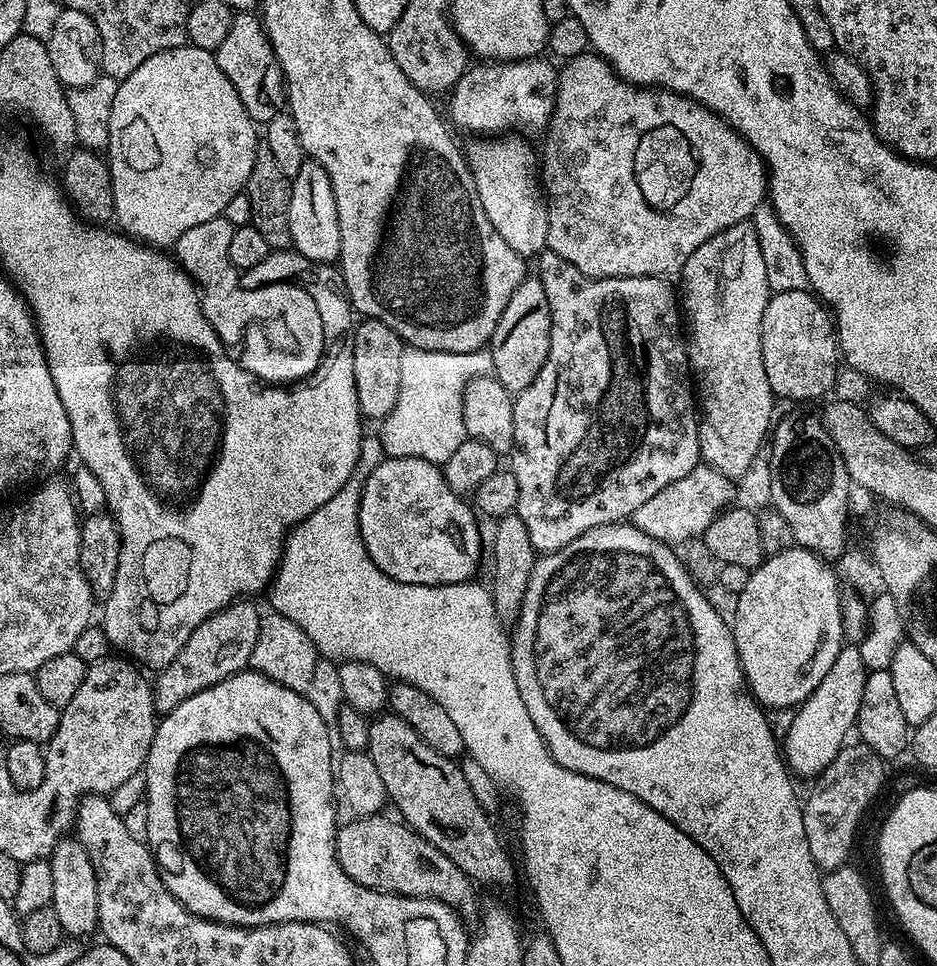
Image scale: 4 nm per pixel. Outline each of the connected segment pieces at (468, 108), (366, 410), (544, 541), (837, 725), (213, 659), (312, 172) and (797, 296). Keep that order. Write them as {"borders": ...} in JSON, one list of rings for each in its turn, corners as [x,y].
{"borders":[[[[533,58],[530,60],[513,60],[511,62],[476,62],[473,63],[458,78],[458,82],[453,86],[448,100],[447,115],[452,115],[451,123],[457,124],[460,128],[465,128],[472,134],[504,134],[517,124],[518,127],[547,129],[548,121],[552,118],[552,111],[556,105],[556,82],[557,73],[552,72],[550,65],[544,58]]],[[[361,319],[351,337],[352,357],[354,358],[354,386],[358,390],[358,406],[361,417],[380,422],[392,414],[401,403],[399,398],[401,383],[401,361],[405,343],[398,333],[381,320]]],[[[547,250],[540,253],[538,263],[538,279],[542,282],[542,290],[546,290],[546,302],[550,302],[550,350],[542,370],[538,370],[538,378],[534,378],[531,386],[519,392],[514,400],[514,447],[510,453],[510,471],[518,482],[515,515],[524,519],[530,542],[536,547],[537,553],[543,554],[558,551],[594,526],[627,521],[634,510],[638,510],[642,502],[654,498],[658,490],[670,486],[670,482],[678,482],[678,478],[686,478],[686,474],[690,474],[690,470],[701,463],[702,457],[698,400],[690,383],[688,349],[682,335],[682,308],[674,288],[672,293],[668,285],[671,283],[659,276],[607,276],[600,280],[596,276],[582,274],[578,266]]],[[[845,646],[840,649],[838,658],[834,658],[834,666],[830,666],[826,678],[818,682],[818,690],[814,690],[814,694],[795,709],[796,717],[789,724],[788,733],[782,736],[782,755],[797,777],[819,776],[845,748],[848,731],[851,733],[856,726],[858,706],[862,706],[862,690],[868,674],[859,647]]],[[[241,598],[206,618],[206,622],[202,622],[202,626],[198,626],[194,634],[190,634],[186,646],[182,646],[178,658],[174,658],[171,666],[159,669],[157,676],[160,677],[154,680],[157,713],[163,714],[174,710],[179,704],[186,702],[186,698],[212,688],[218,682],[249,667],[251,651],[258,641],[262,619],[262,612],[259,612],[252,603],[251,599]]],[[[305,159],[302,170],[291,177],[290,234],[291,247],[302,253],[313,264],[332,264],[340,258],[340,227],[338,206],[334,202],[334,186],[330,186],[330,174],[317,160]]],[[[808,290],[771,293],[766,314],[762,314],[762,366],[766,366],[766,378],[770,378],[773,397],[816,400],[826,395],[836,384],[836,360],[838,364],[838,341],[829,309]]]]}

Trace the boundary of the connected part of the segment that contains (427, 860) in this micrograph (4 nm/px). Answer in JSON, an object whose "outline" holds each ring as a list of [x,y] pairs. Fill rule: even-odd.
{"outline":[[[377,814],[375,816],[365,816],[363,818],[349,819],[349,824],[341,823],[336,829],[336,857],[342,866],[342,870],[350,878],[354,878],[356,882],[367,888],[378,888],[382,892],[391,892],[398,896],[425,896],[428,900],[440,900],[443,904],[449,904],[456,912],[459,912],[461,917],[469,918],[468,916],[475,917],[478,912],[478,904],[476,908],[476,891],[477,885],[471,880],[465,872],[458,866],[454,866],[454,862],[450,862],[450,858],[446,854],[442,854],[442,850],[435,848],[425,836],[420,836],[418,833],[412,831],[407,824],[401,822],[399,819],[387,820],[387,815]]]}

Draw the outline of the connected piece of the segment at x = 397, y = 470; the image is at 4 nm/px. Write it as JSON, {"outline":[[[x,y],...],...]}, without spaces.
{"outline":[[[387,457],[382,460],[381,464],[371,465],[358,506],[360,537],[374,566],[390,579],[403,584],[425,584],[436,588],[440,584],[469,583],[480,564],[480,528],[476,525],[477,513],[473,505],[451,489],[439,463],[421,457]]]}

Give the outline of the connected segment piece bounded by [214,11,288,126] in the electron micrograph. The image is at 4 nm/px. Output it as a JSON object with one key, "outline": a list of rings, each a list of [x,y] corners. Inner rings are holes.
{"outline":[[[255,11],[233,15],[226,39],[214,55],[222,74],[230,78],[234,90],[238,90],[238,98],[242,98],[242,106],[246,106],[246,114],[250,114],[256,125],[266,126],[279,112],[285,111],[288,92],[284,89],[282,66],[264,33],[263,19]]]}

